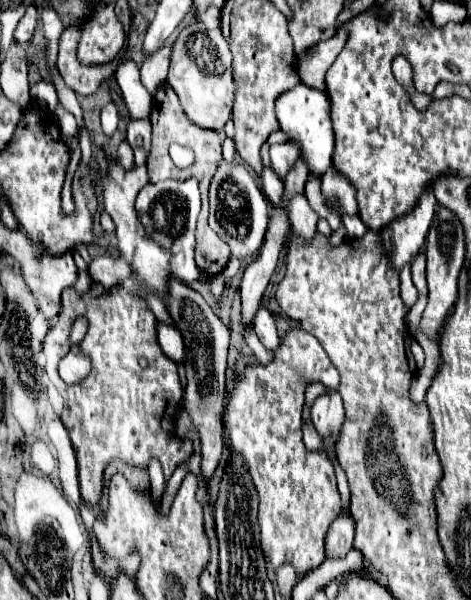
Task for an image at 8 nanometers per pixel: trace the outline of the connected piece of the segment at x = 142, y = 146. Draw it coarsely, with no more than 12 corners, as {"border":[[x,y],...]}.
{"border":[[130,121],[134,165],[146,165],[152,147],[150,121]]}

